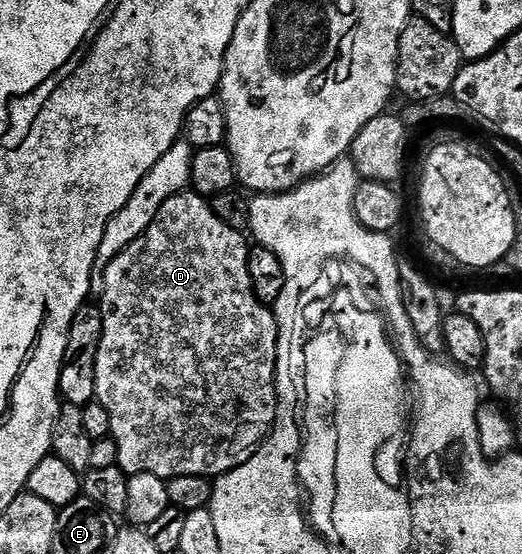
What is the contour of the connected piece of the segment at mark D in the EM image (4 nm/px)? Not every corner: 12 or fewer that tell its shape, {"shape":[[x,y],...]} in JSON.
{"shape":[[194,191],[103,273],[120,469],[214,479],[275,424],[281,330]]}

